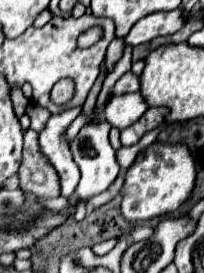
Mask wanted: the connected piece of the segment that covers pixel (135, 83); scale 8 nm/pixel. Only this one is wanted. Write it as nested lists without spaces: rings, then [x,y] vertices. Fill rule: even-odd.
[[[127,72],[125,76],[121,76],[121,78],[115,82],[115,86],[111,88],[109,98],[119,96],[119,94],[123,94],[123,92],[139,92],[139,76],[135,76],[135,74],[131,74],[131,72]]]

